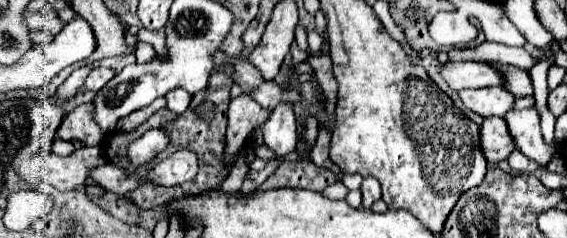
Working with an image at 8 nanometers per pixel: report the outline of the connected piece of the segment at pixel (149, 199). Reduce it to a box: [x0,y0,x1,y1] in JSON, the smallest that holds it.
[122,64,236,210]

